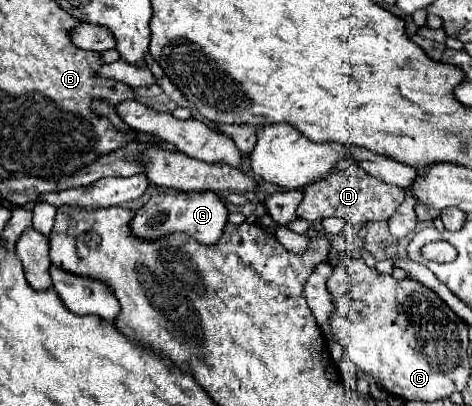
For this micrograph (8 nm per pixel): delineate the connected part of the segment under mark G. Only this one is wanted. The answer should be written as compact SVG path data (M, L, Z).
M212 190L180 192L180 194L170 194L170 196L158 194L158 196L152 196L136 212L130 228L136 236L146 238L146 240L156 240L156 238L162 238L162 236L172 234L172 232L184 232L202 244L214 244L222 236L222 230L226 226L226 216L228 216L226 204Z

